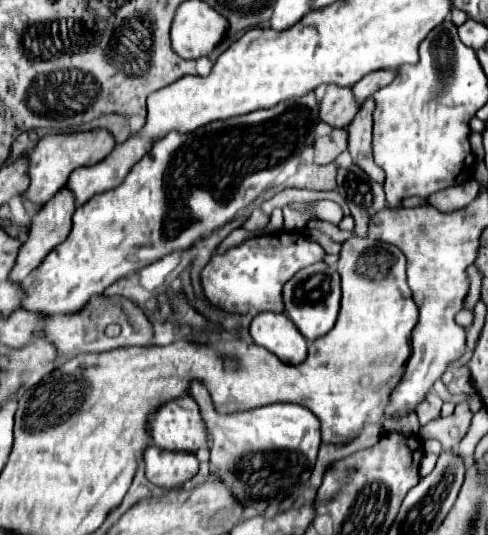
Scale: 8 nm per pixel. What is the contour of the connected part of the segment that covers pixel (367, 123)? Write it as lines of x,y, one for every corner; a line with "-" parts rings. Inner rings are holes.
367,97
361,103
361,109
355,115
355,119
349,123
349,127
347,127
349,153
351,153
353,163
357,167
361,167
377,183
383,183
385,181
383,169
375,165
373,151
371,151
371,133
373,133
373,117
371,115
373,115
373,109
375,109
375,101
373,101
373,97

